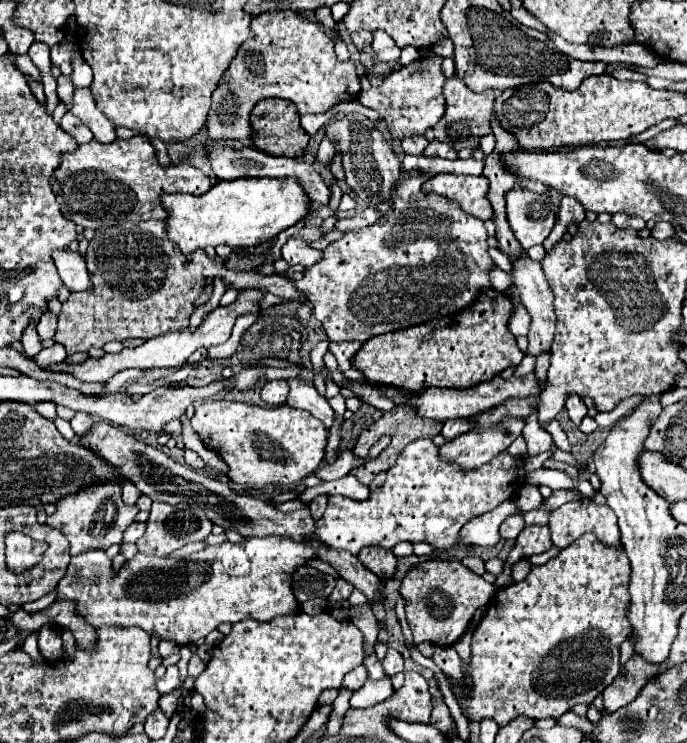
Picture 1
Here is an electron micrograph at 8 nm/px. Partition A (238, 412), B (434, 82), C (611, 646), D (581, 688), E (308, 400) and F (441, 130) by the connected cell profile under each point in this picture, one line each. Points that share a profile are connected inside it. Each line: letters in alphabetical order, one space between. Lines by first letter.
A
B
C D
E
F

